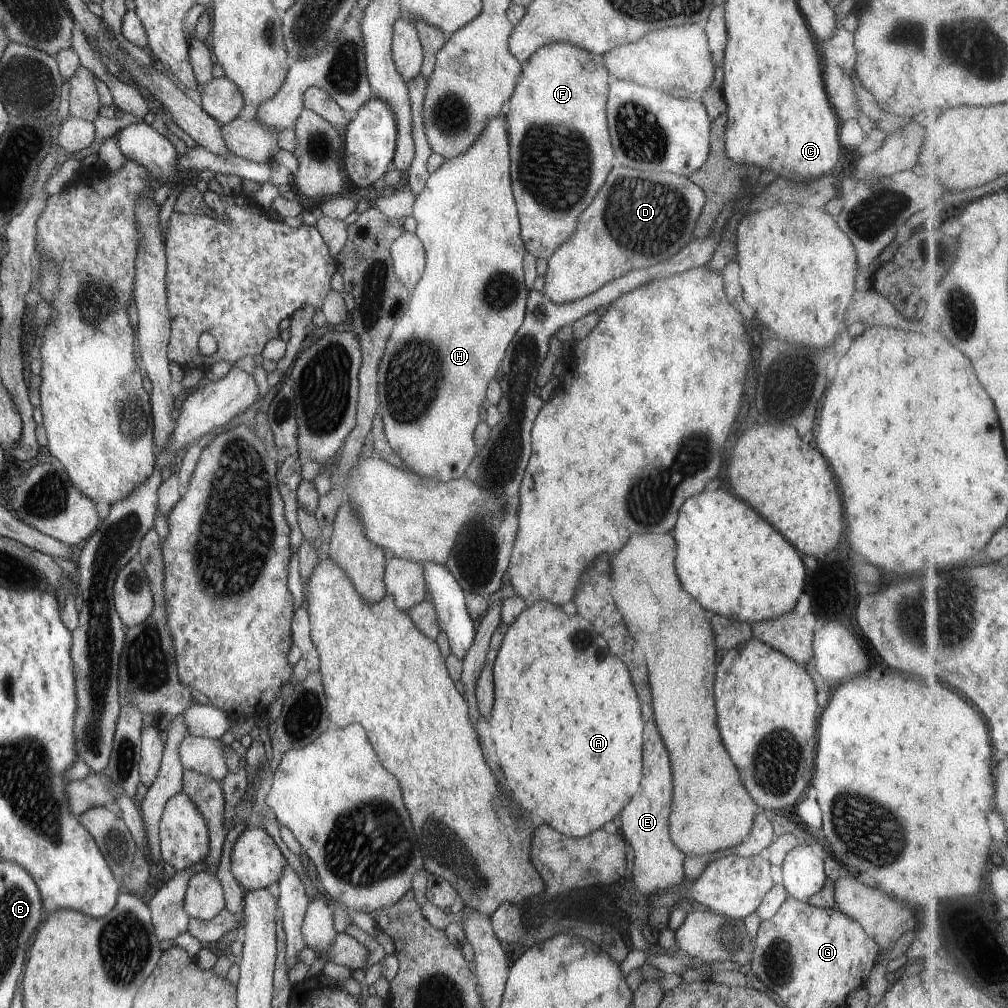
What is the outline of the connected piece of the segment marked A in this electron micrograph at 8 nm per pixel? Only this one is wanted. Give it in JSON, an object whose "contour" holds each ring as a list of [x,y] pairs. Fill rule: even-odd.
{"contour":[[[546,600],[527,604],[517,615],[517,618],[509,624],[503,635],[501,644],[497,648],[497,654],[492,664],[493,704],[491,705],[490,718],[487,720],[490,726],[490,736],[496,754],[496,763],[502,773],[502,787],[509,797],[515,801],[521,812],[527,816],[537,814],[541,820],[562,835],[579,838],[589,834],[592,830],[599,829],[619,814],[625,804],[631,800],[631,796],[637,792],[642,775],[642,742],[643,719],[640,713],[640,704],[635,695],[631,678],[626,664],[617,660],[608,651],[608,644],[601,638],[593,625],[577,613],[565,614],[560,605],[551,604]]]}

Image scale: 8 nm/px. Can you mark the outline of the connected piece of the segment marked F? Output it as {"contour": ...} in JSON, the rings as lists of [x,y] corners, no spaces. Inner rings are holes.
{"contour":[[[567,42],[546,43],[545,46],[537,48],[537,51],[527,58],[516,80],[512,95],[506,102],[505,126],[507,126],[507,140],[509,140],[510,185],[520,224],[520,237],[526,252],[531,254],[533,258],[547,260],[553,254],[553,251],[571,236],[571,232],[577,226],[579,214],[589,206],[595,192],[601,188],[607,172],[611,170],[613,152],[611,152],[611,144],[609,144],[609,136],[607,136],[607,124],[605,124],[605,96],[607,96],[609,90],[607,78],[609,78],[609,73],[603,66],[601,56],[593,55],[587,50],[577,48],[577,46],[571,46]]]}

